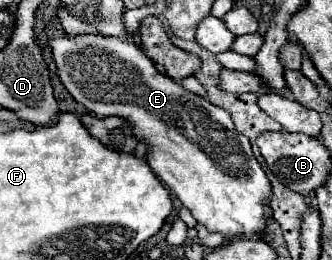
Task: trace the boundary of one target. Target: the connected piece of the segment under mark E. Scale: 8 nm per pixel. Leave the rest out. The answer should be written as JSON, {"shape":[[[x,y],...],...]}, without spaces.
{"shape":[[[63,35],[49,37],[49,47],[57,65],[59,81],[77,103],[85,105],[85,109],[97,117],[123,117],[133,123],[133,127],[145,129],[133,131],[133,137],[147,145],[145,159],[149,167],[199,223],[203,223],[209,231],[223,233],[225,239],[233,239],[235,235],[261,235],[269,215],[271,185],[251,151],[249,139],[235,131],[227,111],[215,107],[205,97],[187,91],[183,85],[155,69],[153,61],[141,51],[133,37]]]}

